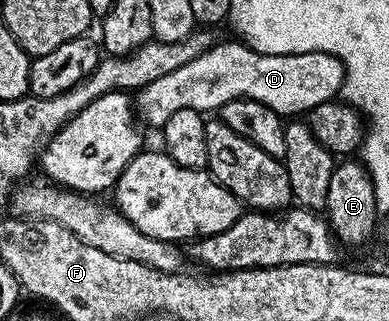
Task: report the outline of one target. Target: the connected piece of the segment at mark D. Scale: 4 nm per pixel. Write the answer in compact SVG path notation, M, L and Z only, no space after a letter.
M234 40L228 45L215 44L204 55L200 55L192 63L184 63L184 67L176 67L172 75L164 75L164 79L156 79L156 83L148 83L136 93L136 113L150 125L161 127L176 115L181 109L221 110L224 103L232 99L256 99L256 103L264 103L264 107L272 107L283 119L293 118L295 115L305 115L312 107L320 107L320 103L335 100L341 94L344 83L344 67L340 59L327 53L297 53L296 55L268 55L258 53L241 40Z

